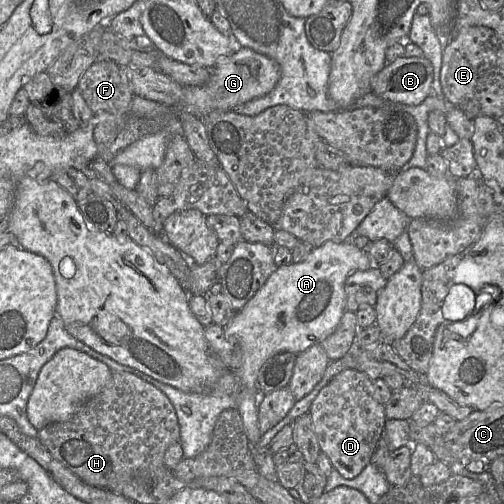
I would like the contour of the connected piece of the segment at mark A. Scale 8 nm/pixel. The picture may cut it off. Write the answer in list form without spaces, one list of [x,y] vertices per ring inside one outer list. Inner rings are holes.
[[[326,241],[324,242],[322,245],[318,246],[318,247],[314,247],[312,248],[312,250],[309,252],[309,254],[306,256],[306,258],[299,262],[299,263],[289,263],[289,264],[286,264],[286,265],[282,265],[282,266],[279,266],[276,268],[276,270],[274,272],[272,272],[272,274],[268,277],[268,279],[265,281],[265,283],[257,290],[257,292],[252,296],[252,298],[238,311],[234,312],[233,316],[231,317],[231,319],[228,321],[228,323],[226,325],[224,325],[224,333],[225,333],[225,336],[226,338],[228,339],[228,341],[231,343],[231,344],[234,344],[235,346],[237,346],[237,348],[239,349],[239,352],[240,352],[240,365],[237,369],[235,370],[229,370],[229,371],[234,371],[237,376],[239,377],[240,379],[240,389],[239,389],[239,392],[238,392],[238,396],[237,396],[237,411],[239,412],[240,416],[241,416],[241,419],[242,419],[242,422],[243,422],[243,426],[245,428],[245,432],[246,432],[246,436],[247,436],[247,439],[248,439],[248,442],[250,443],[250,446],[253,446],[255,445],[256,443],[258,443],[260,437],[261,437],[261,434],[260,434],[260,431],[259,431],[259,427],[258,427],[258,406],[260,404],[260,402],[263,400],[263,396],[264,394],[262,394],[261,392],[258,391],[258,384],[257,384],[257,377],[258,377],[258,372],[261,368],[261,366],[264,364],[264,362],[272,355],[276,354],[276,353],[279,353],[279,352],[293,352],[295,354],[298,354],[299,352],[302,352],[304,350],[306,350],[307,348],[309,348],[311,345],[315,344],[315,343],[320,343],[323,339],[325,339],[327,336],[329,336],[331,333],[333,333],[333,331],[336,329],[344,311],[345,311],[345,291],[344,291],[344,282],[346,280],[346,277],[351,273],[351,272],[354,272],[354,271],[357,271],[357,270],[367,270],[368,268],[372,267],[372,263],[371,263],[371,260],[367,254],[366,251],[364,251],[363,249],[360,249],[358,248],[357,246],[355,246],[353,243],[351,242],[348,242],[348,241],[343,241],[343,242],[334,242],[334,241]]]

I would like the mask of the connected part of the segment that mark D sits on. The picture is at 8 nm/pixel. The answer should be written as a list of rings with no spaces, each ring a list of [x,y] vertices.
[[[344,369],[313,400],[309,414],[320,451],[346,479],[356,477],[370,462],[387,420],[385,405],[374,396],[372,380],[355,369]]]

